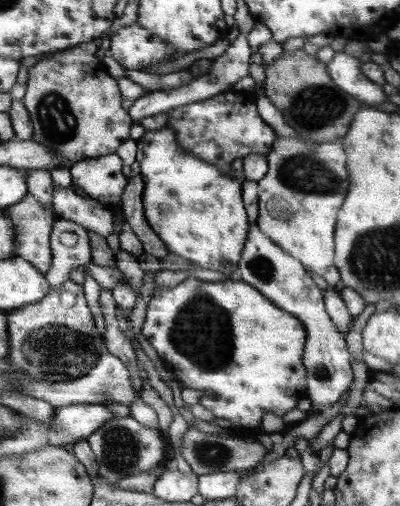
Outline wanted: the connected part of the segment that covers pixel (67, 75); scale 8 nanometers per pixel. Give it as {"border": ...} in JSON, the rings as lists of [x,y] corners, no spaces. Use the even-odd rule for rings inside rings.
{"border":[[[94,41],[76,45],[66,51],[52,53],[52,57],[44,57],[36,65],[28,69],[29,78],[26,94],[22,105],[29,111],[33,125],[31,139],[47,147],[64,166],[74,164],[78,159],[98,158],[110,155],[128,139],[131,132],[132,118],[122,107],[122,95],[118,91],[116,81],[108,75],[106,67],[102,65],[101,57],[97,51],[100,45]]]}

